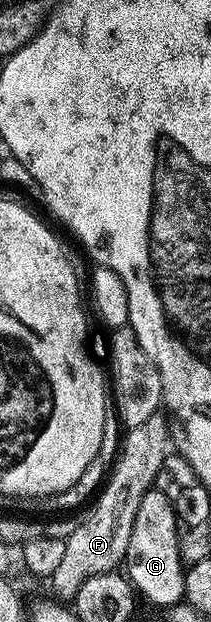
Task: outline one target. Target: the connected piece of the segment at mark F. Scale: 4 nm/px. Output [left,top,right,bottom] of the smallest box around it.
[51,413,171,601]

